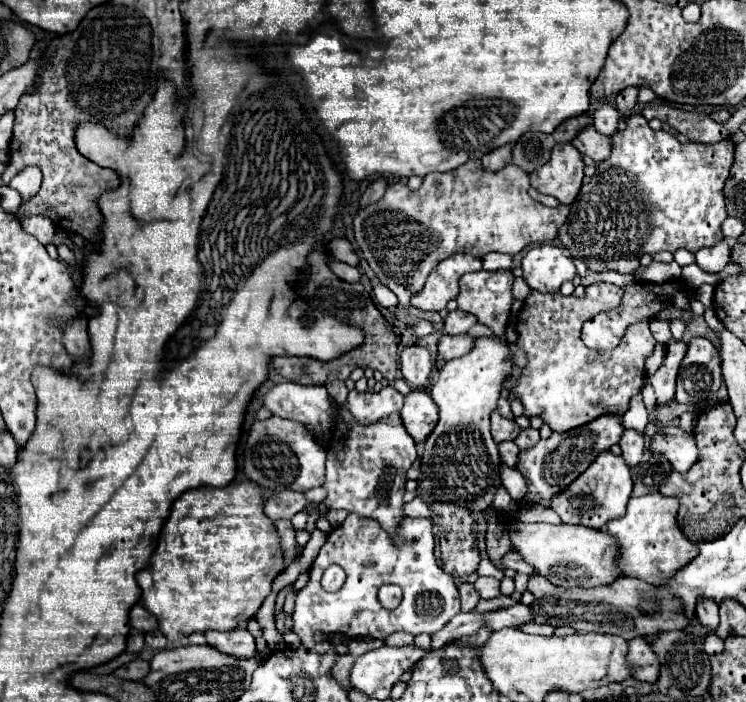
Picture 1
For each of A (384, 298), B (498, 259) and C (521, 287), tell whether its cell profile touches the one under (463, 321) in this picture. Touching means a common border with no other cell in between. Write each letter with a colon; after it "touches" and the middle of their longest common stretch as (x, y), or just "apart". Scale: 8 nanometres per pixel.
A: apart
B: apart
C: apart

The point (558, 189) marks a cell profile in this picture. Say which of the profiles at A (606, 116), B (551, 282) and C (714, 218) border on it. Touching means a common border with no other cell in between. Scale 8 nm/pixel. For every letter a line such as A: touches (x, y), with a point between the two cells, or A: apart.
A: apart
B: apart
C: touches (577, 195)

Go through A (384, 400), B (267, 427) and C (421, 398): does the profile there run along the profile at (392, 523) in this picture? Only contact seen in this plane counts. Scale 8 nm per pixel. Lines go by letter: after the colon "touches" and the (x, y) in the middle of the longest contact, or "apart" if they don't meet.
A: touches (362, 423)
B: touches (324, 465)
C: touches (406, 429)

